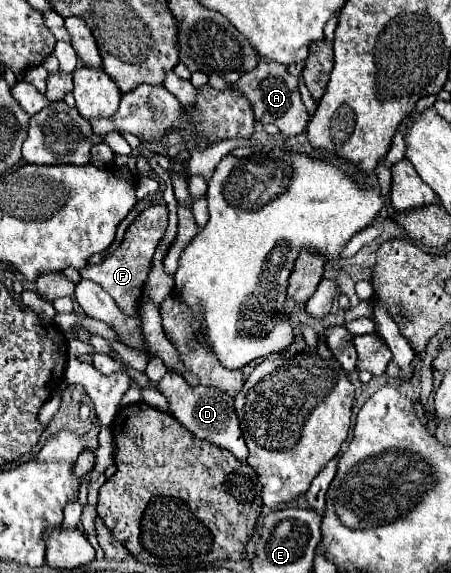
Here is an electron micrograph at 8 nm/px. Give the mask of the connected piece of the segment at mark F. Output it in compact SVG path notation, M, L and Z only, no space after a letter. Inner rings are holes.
M155 205L155 207L147 207L143 209L137 219L127 227L121 245L101 263L91 265L91 267L83 267L79 273L83 279L95 281L97 285L101 285L119 305L119 309L129 315L129 317L137 317L137 309L139 309L139 301L143 295L143 287L147 283L147 275L151 271L151 261L153 261L153 253L159 245L159 241L163 239L167 231L167 207L165 205Z

